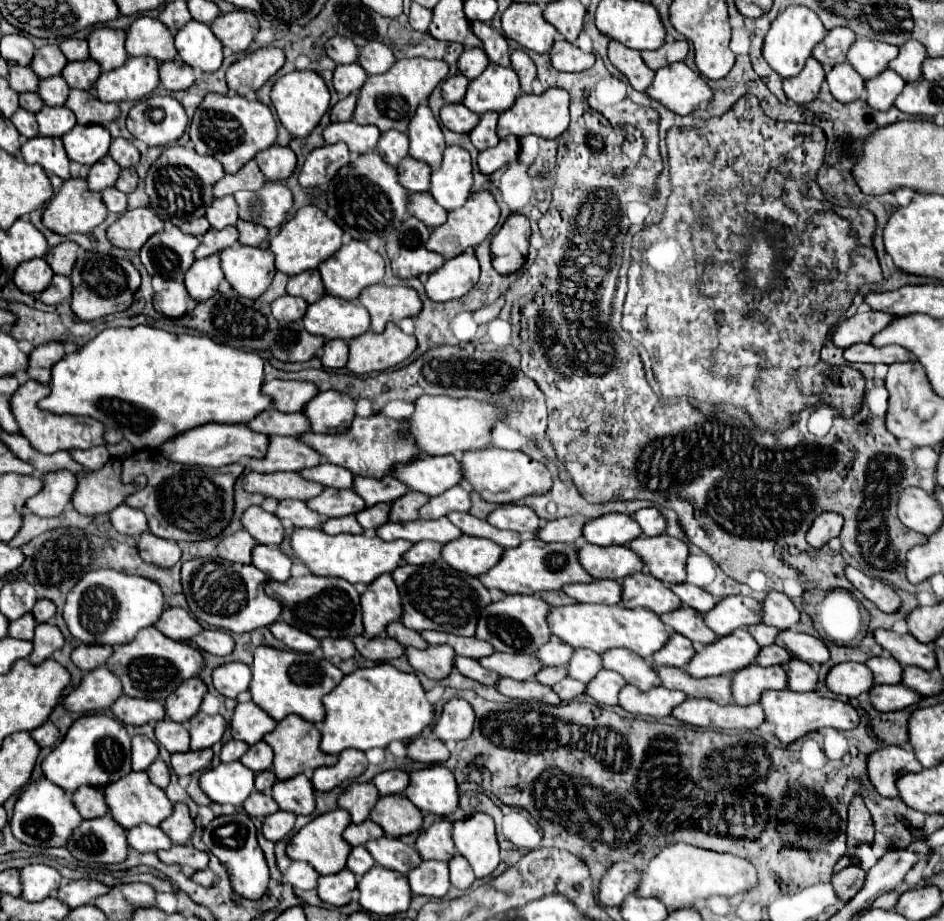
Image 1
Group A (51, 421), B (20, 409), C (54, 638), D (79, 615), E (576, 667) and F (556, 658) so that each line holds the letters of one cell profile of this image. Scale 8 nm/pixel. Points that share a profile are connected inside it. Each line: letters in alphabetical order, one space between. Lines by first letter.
A B
C
D
E
F

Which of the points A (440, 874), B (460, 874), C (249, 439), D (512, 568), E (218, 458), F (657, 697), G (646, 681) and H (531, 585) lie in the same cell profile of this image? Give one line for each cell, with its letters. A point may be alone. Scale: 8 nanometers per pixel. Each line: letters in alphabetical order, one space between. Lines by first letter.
A
B
C E
D H
F
G

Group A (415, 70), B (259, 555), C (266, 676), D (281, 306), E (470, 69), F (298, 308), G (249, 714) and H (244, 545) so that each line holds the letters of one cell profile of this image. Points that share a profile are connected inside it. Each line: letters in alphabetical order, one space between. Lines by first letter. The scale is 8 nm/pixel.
A
B
C
D F
E
G
H

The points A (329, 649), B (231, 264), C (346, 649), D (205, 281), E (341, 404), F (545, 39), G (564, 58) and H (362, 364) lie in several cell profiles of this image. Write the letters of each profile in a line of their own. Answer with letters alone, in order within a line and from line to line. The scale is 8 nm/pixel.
A C
B
D
E
F
G
H

